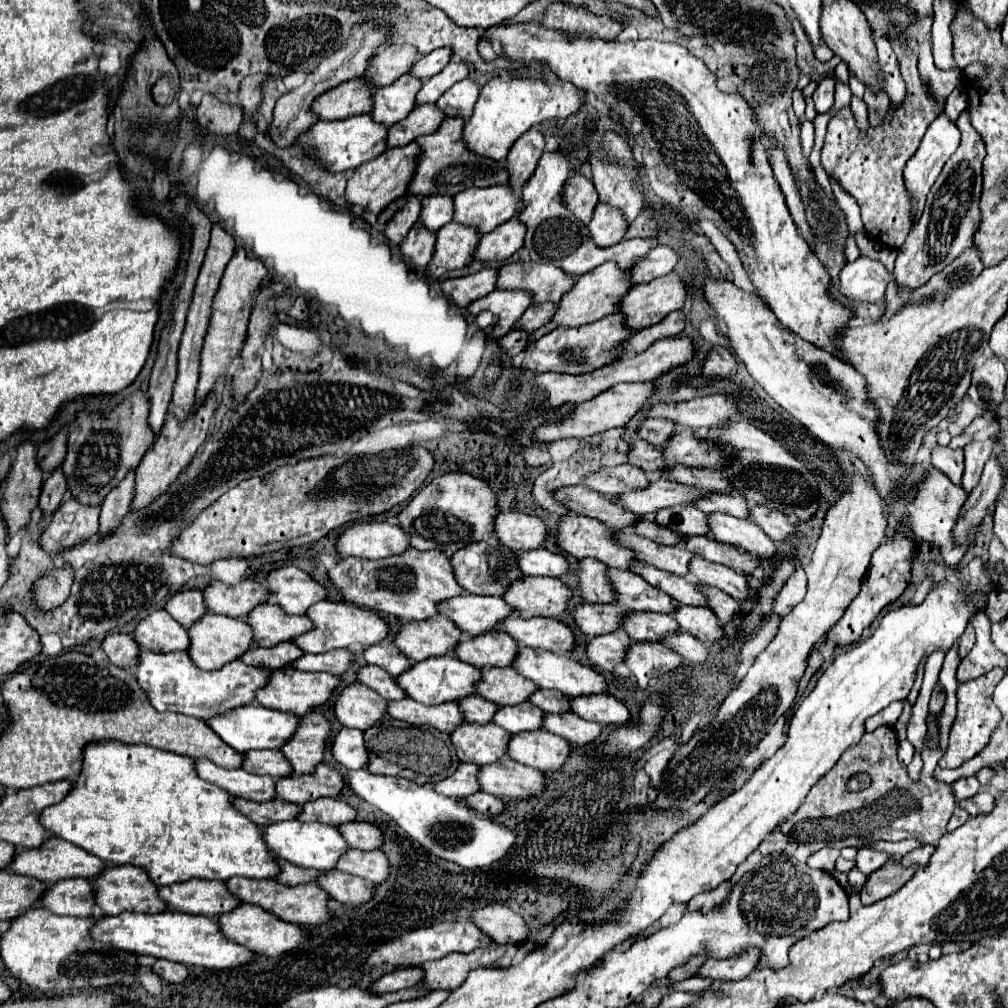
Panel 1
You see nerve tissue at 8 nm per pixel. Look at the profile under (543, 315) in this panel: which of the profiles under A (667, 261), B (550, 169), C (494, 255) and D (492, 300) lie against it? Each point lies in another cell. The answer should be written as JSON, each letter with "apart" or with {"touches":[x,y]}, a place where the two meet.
{"A":"apart","B":"apart","C":"apart","D":{"touches":[521,315]}}

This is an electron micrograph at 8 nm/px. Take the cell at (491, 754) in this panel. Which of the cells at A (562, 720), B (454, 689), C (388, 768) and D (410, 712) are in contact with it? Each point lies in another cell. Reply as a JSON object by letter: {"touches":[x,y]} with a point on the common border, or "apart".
{"A":"apart","B":"apart","C":{"touches":[453,748]},"D":{"touches":[456,726]}}

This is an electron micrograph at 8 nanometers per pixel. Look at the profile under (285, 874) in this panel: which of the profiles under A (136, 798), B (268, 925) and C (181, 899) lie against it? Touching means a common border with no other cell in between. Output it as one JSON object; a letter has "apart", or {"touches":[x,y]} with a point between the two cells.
{"A":{"touches":[277,866]},"B":"apart","C":"apart"}

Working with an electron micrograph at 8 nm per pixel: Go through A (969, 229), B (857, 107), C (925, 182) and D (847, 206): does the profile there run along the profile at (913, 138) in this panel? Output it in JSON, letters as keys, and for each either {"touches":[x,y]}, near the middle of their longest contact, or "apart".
{"A":{"touches":[906,238]},"B":{"touches":[856,123]},"C":{"touches":[913,154]},"D":{"touches":[853,198]}}

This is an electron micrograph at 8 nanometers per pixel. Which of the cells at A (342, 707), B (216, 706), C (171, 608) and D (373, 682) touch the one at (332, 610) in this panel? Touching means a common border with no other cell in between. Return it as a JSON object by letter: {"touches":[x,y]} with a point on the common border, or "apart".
{"A":"apart","B":"apart","C":"apart","D":"apart"}

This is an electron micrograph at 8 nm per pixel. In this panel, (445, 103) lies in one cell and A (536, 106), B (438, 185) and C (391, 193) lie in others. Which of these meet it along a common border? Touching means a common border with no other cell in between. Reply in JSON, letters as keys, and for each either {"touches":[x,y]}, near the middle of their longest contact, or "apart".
{"A":{"touches":[474,106]},"B":{"touches":[456,116]},"C":"apart"}

